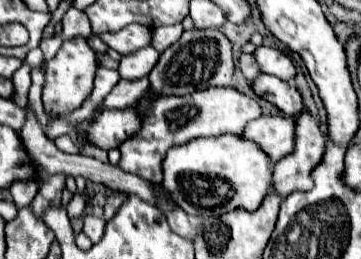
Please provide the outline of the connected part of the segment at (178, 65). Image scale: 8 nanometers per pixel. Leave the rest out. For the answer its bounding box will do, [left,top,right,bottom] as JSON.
[150,29,234,95]

